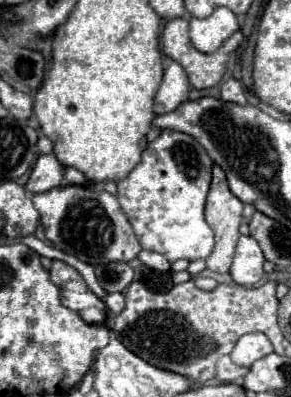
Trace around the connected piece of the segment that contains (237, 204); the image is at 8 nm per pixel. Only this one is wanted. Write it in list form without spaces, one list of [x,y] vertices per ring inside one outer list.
[[[213,165],[213,183],[205,205],[205,221],[215,231],[215,249],[207,257],[207,267],[211,271],[229,273],[235,245],[241,237],[241,211],[243,203],[227,187],[223,169],[219,165]]]

